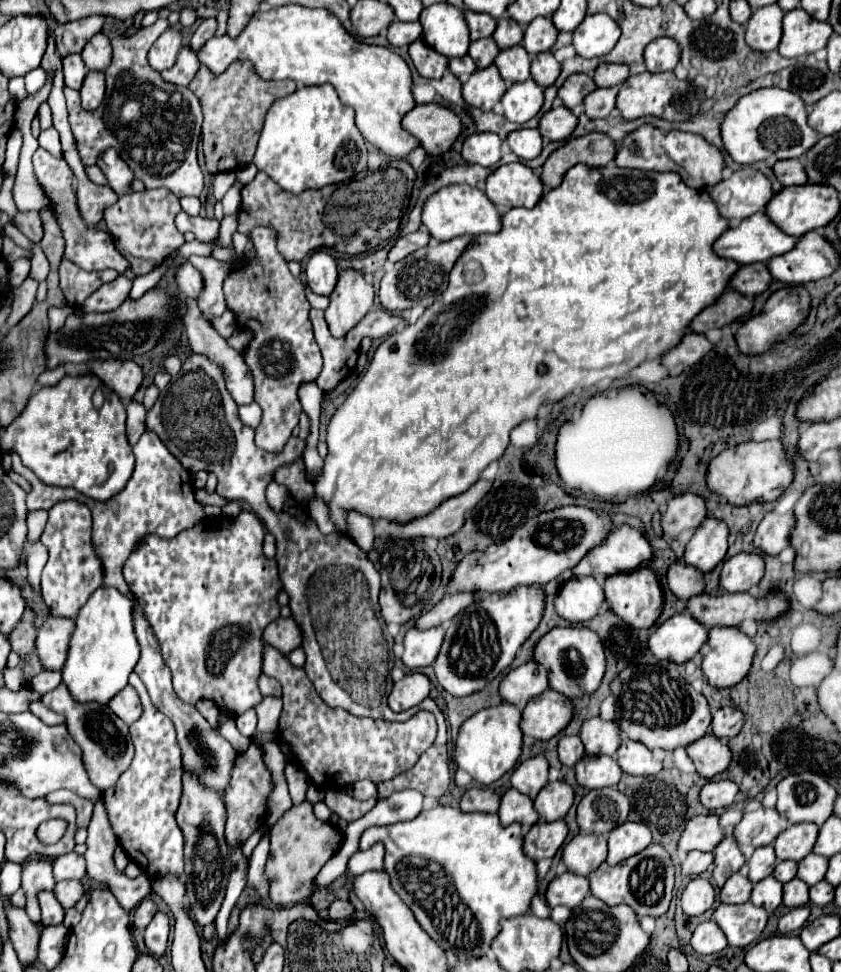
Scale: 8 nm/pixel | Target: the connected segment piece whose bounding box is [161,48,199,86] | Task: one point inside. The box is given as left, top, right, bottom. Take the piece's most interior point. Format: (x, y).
(182, 73)

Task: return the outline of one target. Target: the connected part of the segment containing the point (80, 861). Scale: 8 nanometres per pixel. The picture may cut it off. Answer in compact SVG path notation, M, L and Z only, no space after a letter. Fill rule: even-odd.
M69 852L53 860L53 876L57 882L61 880L81 880L87 876L87 864L85 858Z

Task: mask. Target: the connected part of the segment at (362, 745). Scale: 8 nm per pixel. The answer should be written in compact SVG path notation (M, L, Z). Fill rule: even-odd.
M269 644L263 648L263 674L279 680L283 688L279 738L291 746L305 772L319 788L345 788L363 778L369 778L373 782L389 780L409 770L435 742L437 724L433 714L425 710L417 712L405 722L385 722L355 718L341 708L329 708L321 696L317 696L317 690L313 688L305 670L291 666L287 656Z

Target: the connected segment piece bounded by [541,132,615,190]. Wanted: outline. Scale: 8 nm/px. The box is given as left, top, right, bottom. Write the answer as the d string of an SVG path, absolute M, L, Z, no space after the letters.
M591 132L579 138L571 138L561 148L557 148L543 164L541 182L545 190L557 188L563 174L575 164L605 166L615 156L615 144L601 132Z

